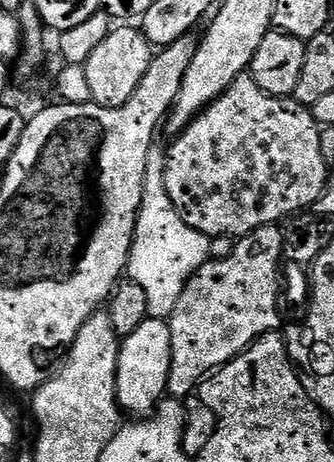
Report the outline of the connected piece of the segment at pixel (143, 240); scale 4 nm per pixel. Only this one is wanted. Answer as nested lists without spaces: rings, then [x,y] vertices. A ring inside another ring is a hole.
[[[160,161],[149,163],[149,173],[145,176],[141,212],[137,217],[137,228],[133,233],[133,248],[129,253],[128,277],[143,292],[147,292],[147,312],[151,318],[168,320],[183,296],[183,288],[193,279],[193,275],[210,261],[211,240],[191,228],[175,208],[171,196],[167,196],[165,167]]]

